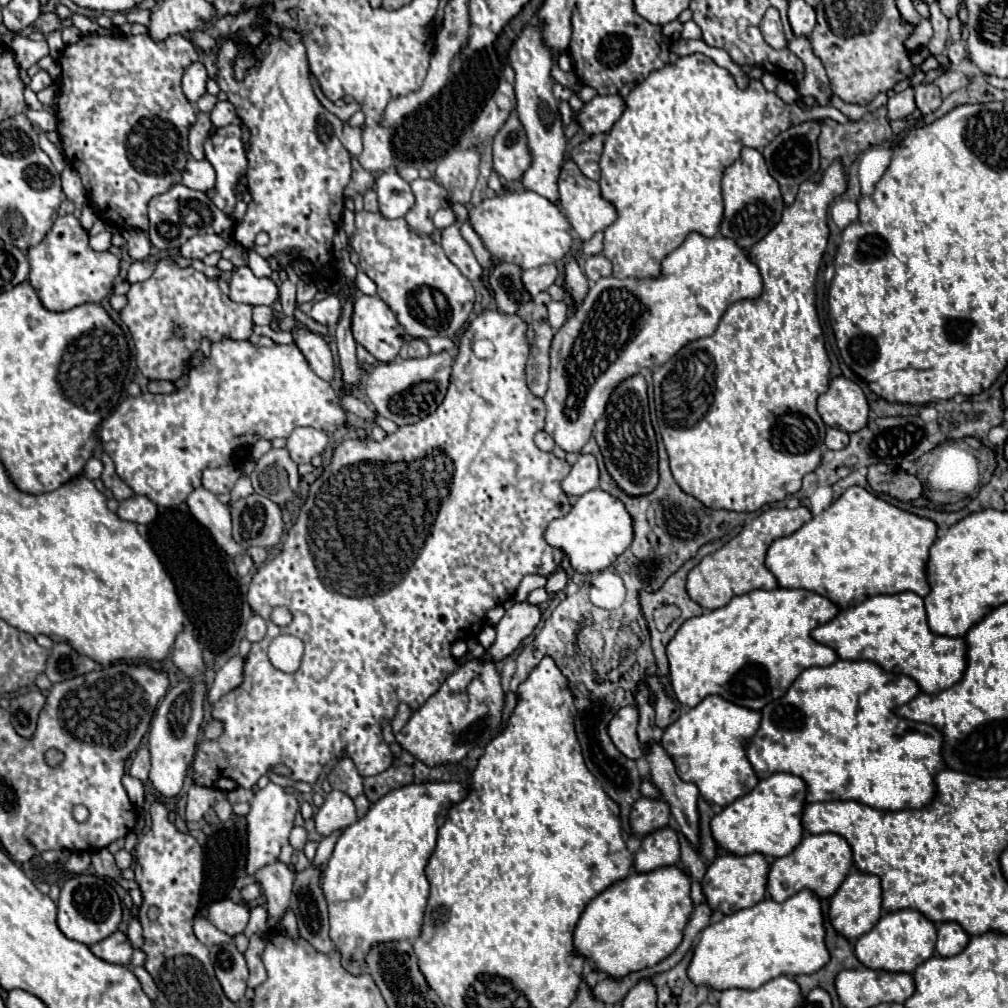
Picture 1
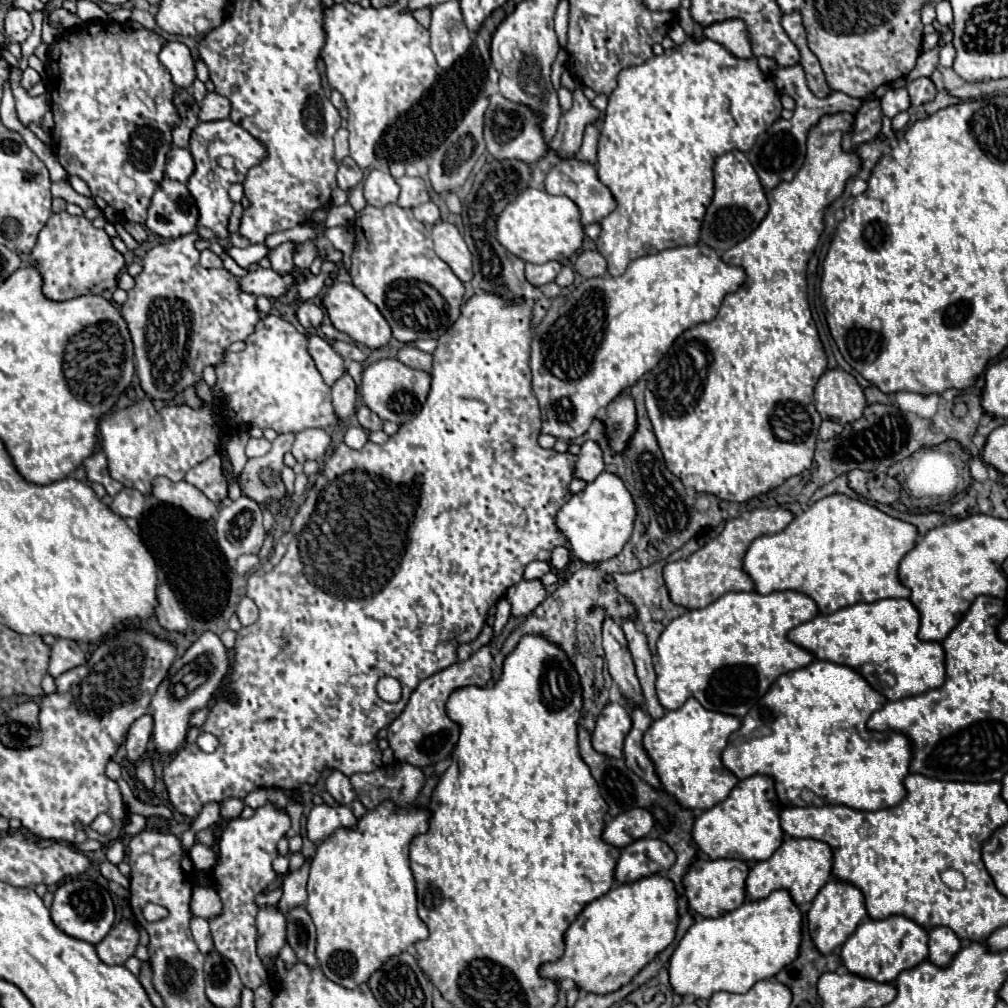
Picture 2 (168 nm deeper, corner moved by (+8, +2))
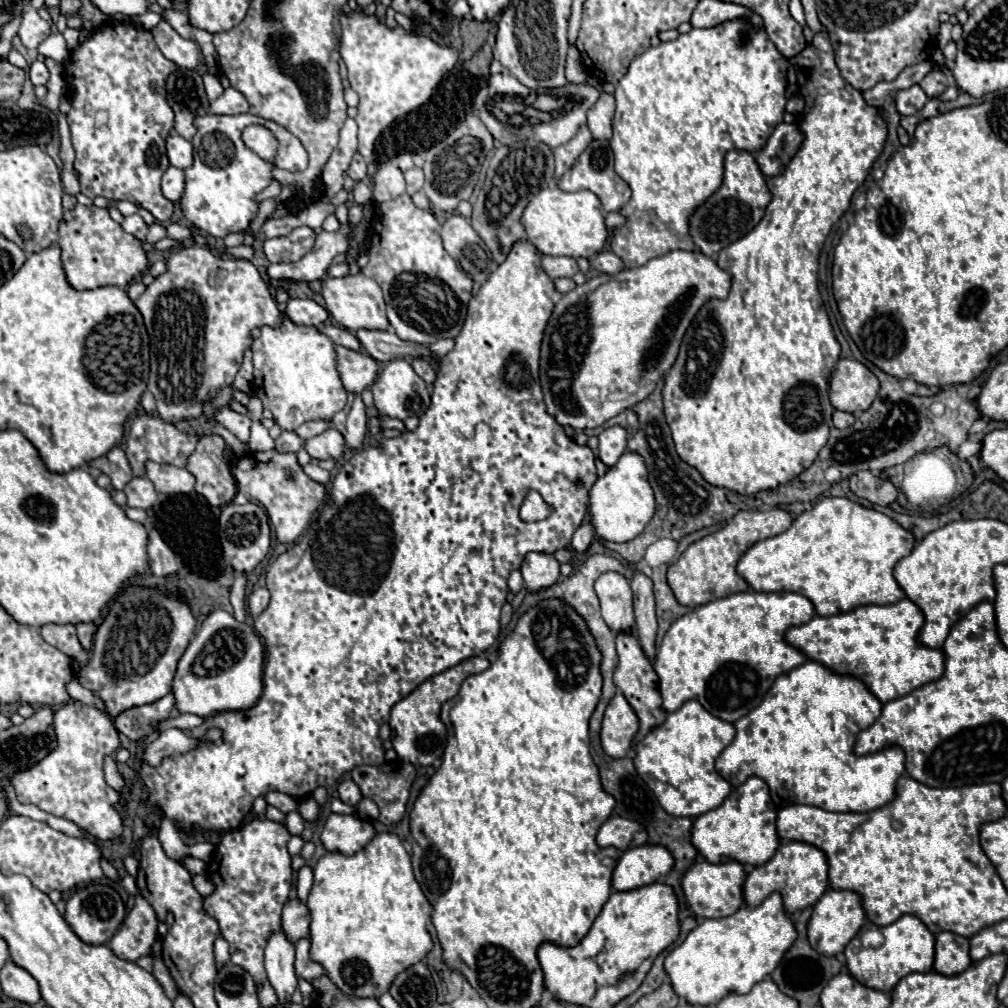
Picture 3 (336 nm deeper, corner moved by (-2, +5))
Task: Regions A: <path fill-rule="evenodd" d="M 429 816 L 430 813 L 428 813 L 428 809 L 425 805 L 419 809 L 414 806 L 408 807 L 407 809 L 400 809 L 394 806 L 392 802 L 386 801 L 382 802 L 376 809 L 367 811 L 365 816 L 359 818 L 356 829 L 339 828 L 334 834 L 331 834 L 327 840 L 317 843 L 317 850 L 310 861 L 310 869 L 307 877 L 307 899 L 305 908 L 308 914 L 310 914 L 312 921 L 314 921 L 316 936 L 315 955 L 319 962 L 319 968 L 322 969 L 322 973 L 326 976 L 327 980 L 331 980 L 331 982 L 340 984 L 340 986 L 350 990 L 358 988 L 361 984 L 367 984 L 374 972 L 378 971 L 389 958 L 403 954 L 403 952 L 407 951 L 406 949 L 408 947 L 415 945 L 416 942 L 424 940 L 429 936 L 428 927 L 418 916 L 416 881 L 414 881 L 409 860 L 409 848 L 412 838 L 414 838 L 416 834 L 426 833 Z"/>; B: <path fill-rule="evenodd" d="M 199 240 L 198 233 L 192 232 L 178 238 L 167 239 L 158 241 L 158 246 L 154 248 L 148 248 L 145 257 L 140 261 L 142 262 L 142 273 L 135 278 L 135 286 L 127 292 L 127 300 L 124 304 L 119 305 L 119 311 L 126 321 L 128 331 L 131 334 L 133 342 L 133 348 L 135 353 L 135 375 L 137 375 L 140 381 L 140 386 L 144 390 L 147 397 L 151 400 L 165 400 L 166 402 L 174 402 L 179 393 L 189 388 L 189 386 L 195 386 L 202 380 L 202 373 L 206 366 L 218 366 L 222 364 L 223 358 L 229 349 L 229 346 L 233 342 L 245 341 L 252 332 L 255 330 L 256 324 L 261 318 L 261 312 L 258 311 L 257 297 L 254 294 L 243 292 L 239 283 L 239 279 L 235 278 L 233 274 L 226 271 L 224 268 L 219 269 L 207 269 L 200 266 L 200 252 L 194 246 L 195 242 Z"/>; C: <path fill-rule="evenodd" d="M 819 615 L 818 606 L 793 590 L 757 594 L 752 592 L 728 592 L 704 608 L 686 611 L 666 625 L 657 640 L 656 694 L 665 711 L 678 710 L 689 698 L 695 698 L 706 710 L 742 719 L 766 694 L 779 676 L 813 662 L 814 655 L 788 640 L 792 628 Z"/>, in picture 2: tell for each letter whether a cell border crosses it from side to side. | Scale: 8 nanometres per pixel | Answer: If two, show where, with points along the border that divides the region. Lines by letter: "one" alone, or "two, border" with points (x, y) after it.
A: one
B: one
C: one

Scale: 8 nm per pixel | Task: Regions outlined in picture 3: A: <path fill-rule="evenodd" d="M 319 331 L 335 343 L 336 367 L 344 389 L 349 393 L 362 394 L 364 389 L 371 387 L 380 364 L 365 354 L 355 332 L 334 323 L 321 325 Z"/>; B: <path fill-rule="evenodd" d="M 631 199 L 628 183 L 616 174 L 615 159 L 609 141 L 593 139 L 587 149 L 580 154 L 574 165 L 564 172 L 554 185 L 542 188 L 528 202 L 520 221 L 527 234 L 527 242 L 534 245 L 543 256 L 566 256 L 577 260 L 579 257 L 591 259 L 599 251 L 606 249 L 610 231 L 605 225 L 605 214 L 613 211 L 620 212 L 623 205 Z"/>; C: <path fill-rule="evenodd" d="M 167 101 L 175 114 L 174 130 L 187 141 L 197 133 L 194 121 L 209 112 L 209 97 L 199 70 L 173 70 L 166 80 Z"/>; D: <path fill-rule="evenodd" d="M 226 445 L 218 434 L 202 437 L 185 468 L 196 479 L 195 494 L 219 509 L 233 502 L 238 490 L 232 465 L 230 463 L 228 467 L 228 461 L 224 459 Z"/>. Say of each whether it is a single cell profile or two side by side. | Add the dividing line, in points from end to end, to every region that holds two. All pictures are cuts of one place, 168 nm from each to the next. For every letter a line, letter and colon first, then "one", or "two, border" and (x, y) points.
A: two, border (335, 345), (349, 348), (363, 351)
B: two, border (555, 183), (563, 190), (585, 189), (593, 192), (597, 196), (600, 209), (604, 214)
C: one
D: one

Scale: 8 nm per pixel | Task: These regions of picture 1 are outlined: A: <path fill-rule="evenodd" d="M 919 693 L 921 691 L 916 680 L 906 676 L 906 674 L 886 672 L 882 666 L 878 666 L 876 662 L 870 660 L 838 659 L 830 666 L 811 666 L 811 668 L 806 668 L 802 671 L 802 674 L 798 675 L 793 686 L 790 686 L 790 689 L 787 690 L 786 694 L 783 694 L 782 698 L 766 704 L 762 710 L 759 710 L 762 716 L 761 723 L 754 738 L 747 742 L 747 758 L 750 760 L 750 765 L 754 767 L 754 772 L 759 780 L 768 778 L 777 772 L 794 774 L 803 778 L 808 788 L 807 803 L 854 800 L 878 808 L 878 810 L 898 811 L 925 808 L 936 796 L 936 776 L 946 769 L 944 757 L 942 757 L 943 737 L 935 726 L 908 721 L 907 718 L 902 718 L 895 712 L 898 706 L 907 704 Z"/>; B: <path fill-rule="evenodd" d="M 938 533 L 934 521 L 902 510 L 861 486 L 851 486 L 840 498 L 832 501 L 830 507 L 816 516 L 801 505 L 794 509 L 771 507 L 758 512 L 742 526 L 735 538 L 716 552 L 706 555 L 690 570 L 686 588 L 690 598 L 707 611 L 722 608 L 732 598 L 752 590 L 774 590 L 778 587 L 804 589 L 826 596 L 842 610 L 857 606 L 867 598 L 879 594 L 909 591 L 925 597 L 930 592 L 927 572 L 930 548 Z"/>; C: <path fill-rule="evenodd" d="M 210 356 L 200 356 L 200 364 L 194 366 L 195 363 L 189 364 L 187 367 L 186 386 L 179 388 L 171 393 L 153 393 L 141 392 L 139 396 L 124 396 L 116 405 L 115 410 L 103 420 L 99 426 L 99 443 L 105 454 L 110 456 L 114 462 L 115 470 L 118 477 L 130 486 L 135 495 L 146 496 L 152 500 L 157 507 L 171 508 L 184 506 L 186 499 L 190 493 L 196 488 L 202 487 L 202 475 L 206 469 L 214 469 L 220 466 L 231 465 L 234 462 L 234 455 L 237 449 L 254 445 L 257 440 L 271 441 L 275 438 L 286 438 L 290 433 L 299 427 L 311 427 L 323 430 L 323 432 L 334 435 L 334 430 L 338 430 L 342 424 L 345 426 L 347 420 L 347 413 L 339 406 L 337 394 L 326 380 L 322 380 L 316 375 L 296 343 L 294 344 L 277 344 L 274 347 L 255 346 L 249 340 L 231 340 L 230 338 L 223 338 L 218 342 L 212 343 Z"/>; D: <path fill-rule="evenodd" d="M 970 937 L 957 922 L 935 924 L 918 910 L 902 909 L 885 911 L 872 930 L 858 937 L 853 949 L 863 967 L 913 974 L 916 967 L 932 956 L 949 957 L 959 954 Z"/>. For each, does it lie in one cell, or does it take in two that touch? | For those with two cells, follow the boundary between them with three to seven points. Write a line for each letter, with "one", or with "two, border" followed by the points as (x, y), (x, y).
A: one
B: two, border (813, 517), (789, 535), (778, 537), (766, 550), (765, 566), (779, 586)
C: one
D: two, border (938, 924), (934, 944), (935, 954)

